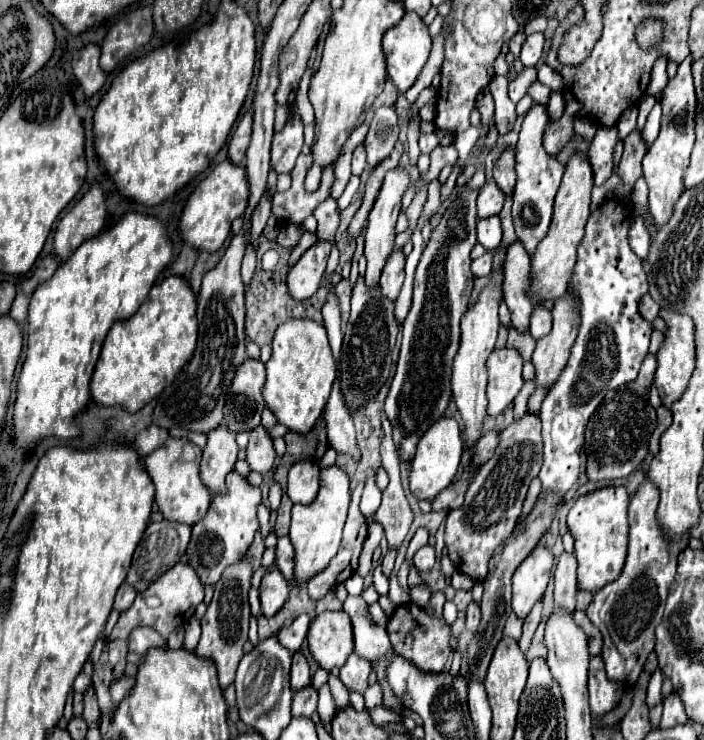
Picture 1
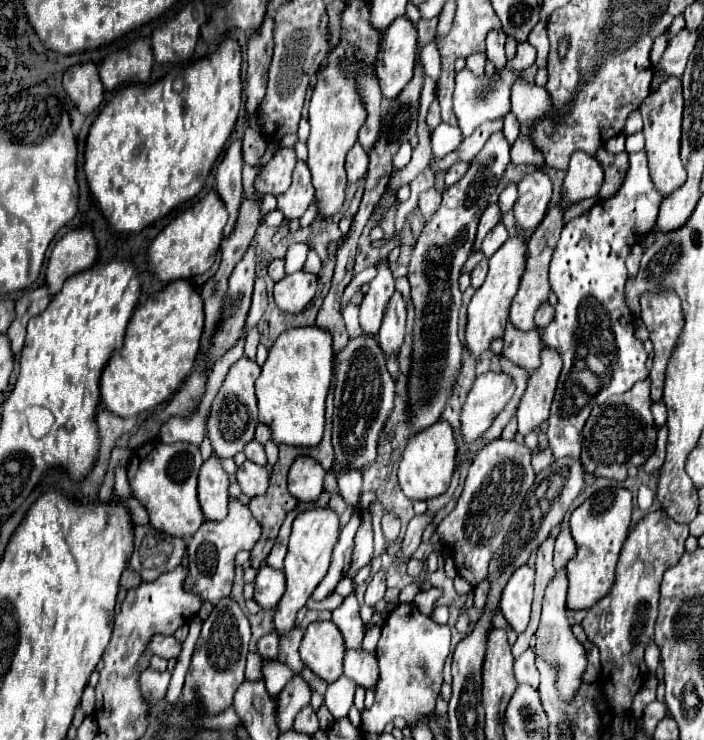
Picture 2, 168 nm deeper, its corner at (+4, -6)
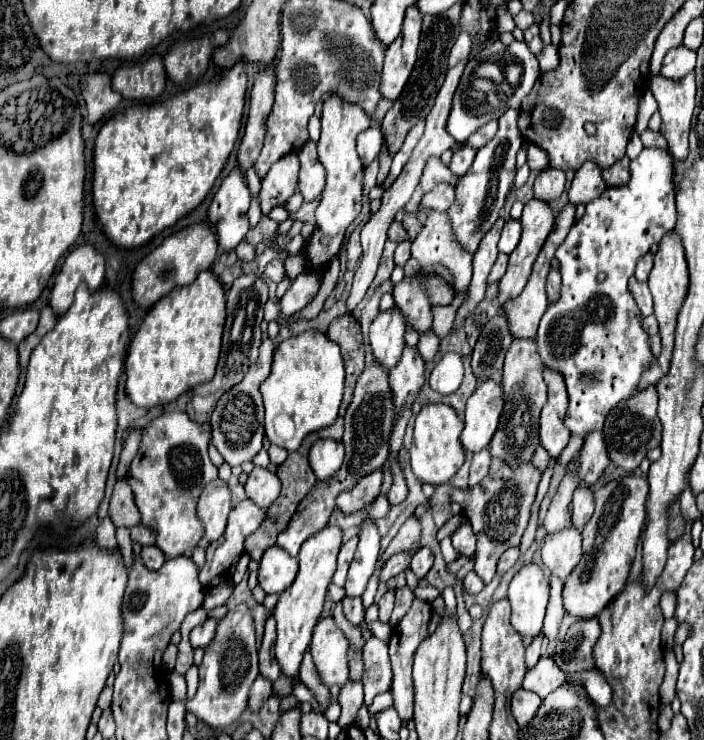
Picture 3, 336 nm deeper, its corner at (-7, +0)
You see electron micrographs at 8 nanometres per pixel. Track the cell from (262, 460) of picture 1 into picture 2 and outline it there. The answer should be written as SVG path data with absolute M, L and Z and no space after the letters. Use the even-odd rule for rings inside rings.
M247 460L239 470L237 470L237 482L241 486L241 492L249 498L265 494L269 486L269 472L263 466L257 466L255 462Z

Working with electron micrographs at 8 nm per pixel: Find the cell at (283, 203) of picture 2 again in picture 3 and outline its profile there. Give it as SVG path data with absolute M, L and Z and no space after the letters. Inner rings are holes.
M308 140L298 150L298 158L300 158L298 188L304 196L304 202L312 202L316 198L320 198L320 194L324 190L324 182L326 182L326 172L324 172L324 166L320 164L320 160L318 160L316 144L312 140Z

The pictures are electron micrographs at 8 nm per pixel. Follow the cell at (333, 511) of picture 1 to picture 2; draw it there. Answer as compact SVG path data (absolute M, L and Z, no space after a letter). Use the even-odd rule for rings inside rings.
M315 508L301 512L293 522L293 532L289 540L289 550L285 556L285 576L287 576L287 590L279 600L273 616L273 628L277 636L287 636L297 622L297 612L307 604L317 584L325 578L333 546L339 538L339 516L327 508Z

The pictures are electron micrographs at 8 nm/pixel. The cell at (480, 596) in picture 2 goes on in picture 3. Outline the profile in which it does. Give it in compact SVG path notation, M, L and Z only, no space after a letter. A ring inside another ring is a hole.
M512 548L512 550L506 550L502 556L500 556L500 560L498 560L498 572L500 574L506 574L514 564L516 564L516 560L518 560L518 548Z

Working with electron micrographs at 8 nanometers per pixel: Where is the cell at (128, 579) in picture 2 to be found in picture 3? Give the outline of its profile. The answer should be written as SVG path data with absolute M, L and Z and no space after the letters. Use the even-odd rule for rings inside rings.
M148 546L148 548L142 548L142 564L148 568L148 570L160 570L162 568L162 564L164 564L164 560L166 560L166 556L162 554L162 550L160 548L156 548L156 546Z

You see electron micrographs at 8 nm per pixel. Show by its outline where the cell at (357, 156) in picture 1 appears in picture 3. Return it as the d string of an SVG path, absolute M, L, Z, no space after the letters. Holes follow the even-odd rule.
M370 126L368 130L364 130L360 136L358 136L358 156L364 164L364 168L368 168L372 164L372 160L380 154L380 148L382 148L382 132L380 132L380 126Z

